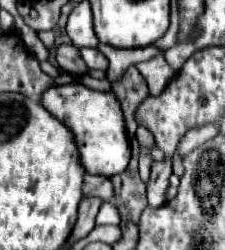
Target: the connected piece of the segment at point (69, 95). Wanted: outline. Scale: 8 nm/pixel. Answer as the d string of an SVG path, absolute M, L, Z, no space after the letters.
M77 81L65 85L53 85L43 93L41 103L49 113L53 113L61 123L65 123L77 141L81 163L91 175L117 175L121 173L131 159L131 147L125 131L121 103L113 91L95 91Z

